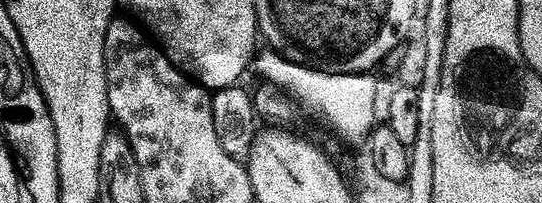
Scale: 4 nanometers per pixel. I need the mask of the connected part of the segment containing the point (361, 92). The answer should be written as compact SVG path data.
M262 48L255 56L251 65L252 70L267 82L270 86L280 88L286 94L298 101L309 111L320 117L335 129L346 144L361 145L366 142L364 137L359 137L359 131L363 131L363 117L369 117L370 127L375 128L379 117L377 110L377 93L379 87L376 81L367 73L339 74L327 69L314 67L308 64L291 60L271 48Z

